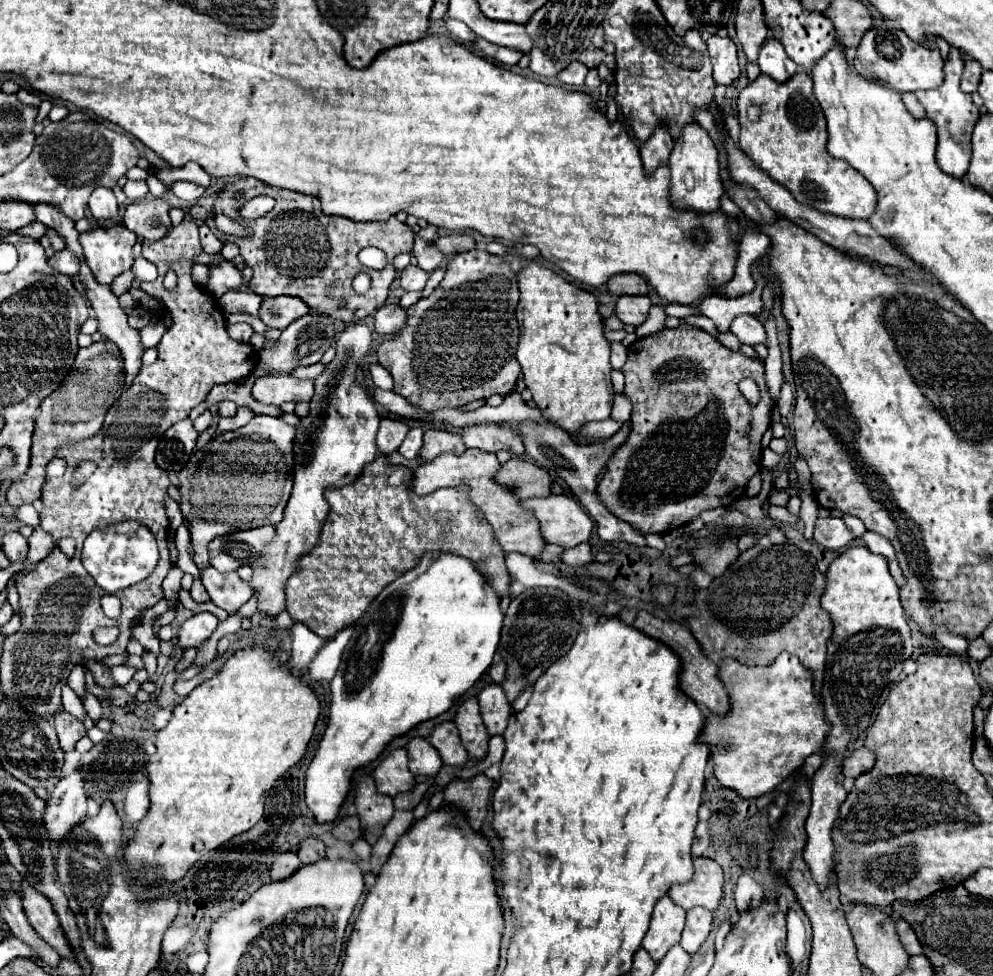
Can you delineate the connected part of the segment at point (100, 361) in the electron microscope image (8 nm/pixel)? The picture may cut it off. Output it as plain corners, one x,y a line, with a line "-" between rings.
108,341
78,349
68,377
40,405
40,415
36,419
36,429
32,437
32,465
24,479
10,485
6,493
10,505
19,507
42,497
42,487
46,483
46,465
56,455
56,449
68,443
80,443
94,437
102,429
108,409
122,395
124,387
126,383
122,355
114,343

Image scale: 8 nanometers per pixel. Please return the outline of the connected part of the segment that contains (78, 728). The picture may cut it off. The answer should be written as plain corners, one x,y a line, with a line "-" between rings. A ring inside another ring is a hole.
60,709
52,715
54,719
54,727
56,727
56,733
58,733
58,739
60,739
60,747
64,751
72,751
74,745
86,735
86,727
82,725
80,719
72,717
68,711

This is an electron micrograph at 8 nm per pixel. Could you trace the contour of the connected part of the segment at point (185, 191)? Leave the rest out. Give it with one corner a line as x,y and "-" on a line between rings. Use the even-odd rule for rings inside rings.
176,181
172,185
172,193
178,197
178,199
184,199
188,203
194,203
198,197
202,197
206,193
204,187
196,185
196,183
186,183
186,181

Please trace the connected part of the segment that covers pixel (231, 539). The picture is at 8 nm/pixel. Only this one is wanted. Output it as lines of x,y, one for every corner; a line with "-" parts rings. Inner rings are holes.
256,527
248,531
236,531
228,537
216,537
210,549
210,563
220,573
236,571
242,565
252,565
262,557
264,547
276,537
274,527

